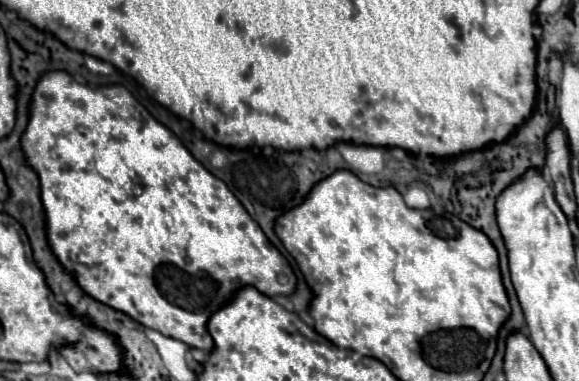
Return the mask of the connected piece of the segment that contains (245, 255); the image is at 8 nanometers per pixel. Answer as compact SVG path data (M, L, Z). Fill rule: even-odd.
M47 71L47 75L39 77L39 83L33 89L31 105L29 105L29 123L21 137L23 157L31 167L35 167L35 173L39 175L41 183L41 203L45 211L45 231L47 241L61 263L61 267L73 275L73 279L79 283L79 287L91 295L93 299L123 311L133 321L141 323L143 327L155 329L167 337L179 339L187 343L189 347L211 351L213 339L207 333L207 319L213 311L223 307L237 289L245 285L253 285L257 291L273 295L291 295L295 291L295 273L289 267L287 259L269 243L261 227L249 217L249 213L243 209L243 205L237 201L237 197L227 189L227 185L211 175L185 147L183 143L159 121L151 117L151 113L123 87L123 85L105 85L105 87L87 87L77 83L67 71Z

